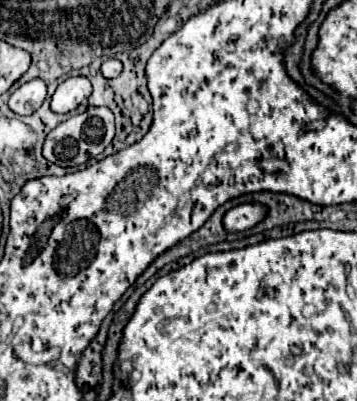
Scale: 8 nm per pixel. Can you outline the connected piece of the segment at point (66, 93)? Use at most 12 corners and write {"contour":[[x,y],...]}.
{"contour":[[83,76],[63,80],[53,92],[51,110],[69,114],[89,96]]}

